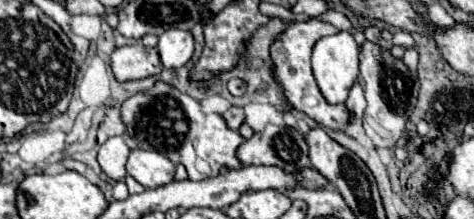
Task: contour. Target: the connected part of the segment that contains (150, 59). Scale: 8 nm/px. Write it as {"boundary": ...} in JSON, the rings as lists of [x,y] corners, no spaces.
{"boundary":[[[125,45],[111,53],[111,71],[117,81],[133,81],[161,73],[159,53],[153,47]]]}

